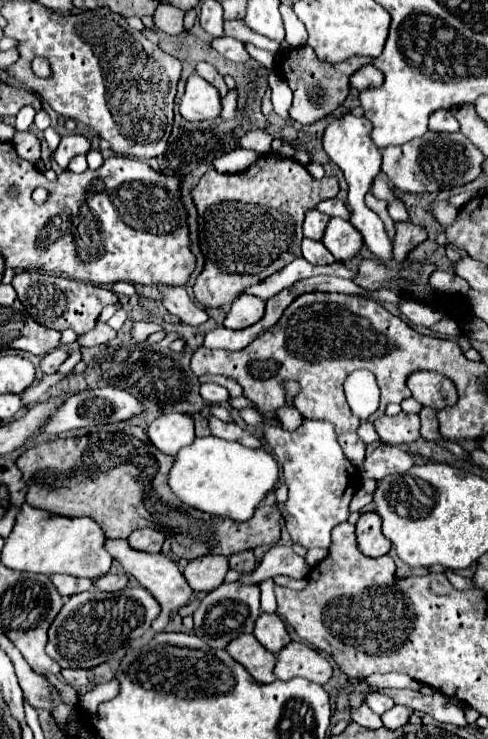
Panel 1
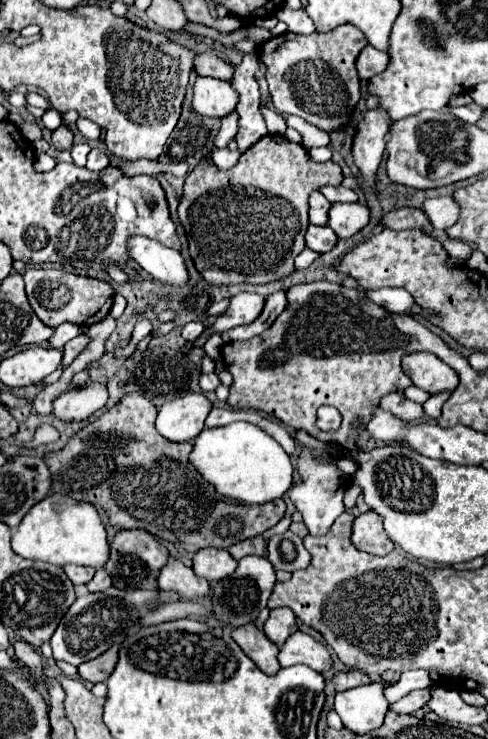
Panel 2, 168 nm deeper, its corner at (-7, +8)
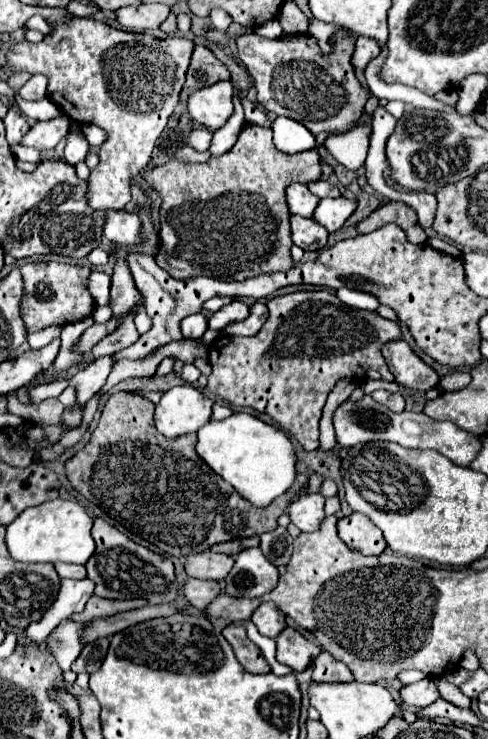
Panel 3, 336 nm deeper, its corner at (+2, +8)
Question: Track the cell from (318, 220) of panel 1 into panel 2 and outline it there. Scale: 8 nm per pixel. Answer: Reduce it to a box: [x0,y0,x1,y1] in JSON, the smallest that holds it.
[308,192,330,226]

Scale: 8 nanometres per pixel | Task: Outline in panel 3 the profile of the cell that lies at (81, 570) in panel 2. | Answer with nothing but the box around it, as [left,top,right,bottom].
[53,562,85,580]

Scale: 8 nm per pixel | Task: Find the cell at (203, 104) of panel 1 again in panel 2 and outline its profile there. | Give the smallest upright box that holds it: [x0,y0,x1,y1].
[194,78,238,118]

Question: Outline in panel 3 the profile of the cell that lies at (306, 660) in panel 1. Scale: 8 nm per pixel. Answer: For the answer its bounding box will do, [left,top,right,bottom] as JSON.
[275,628,321,672]

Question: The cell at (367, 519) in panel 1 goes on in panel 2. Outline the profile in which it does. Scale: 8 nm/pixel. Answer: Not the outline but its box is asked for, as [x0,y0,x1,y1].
[350,510,394,556]

